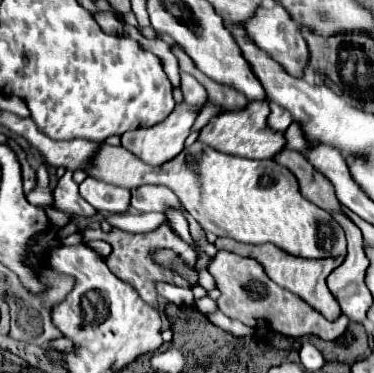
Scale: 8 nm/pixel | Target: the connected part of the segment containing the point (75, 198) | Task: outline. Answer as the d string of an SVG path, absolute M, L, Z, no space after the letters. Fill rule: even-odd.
M67 170L65 174L58 180L54 191L53 205L67 214L75 214L86 217L93 217L96 210L79 196L77 192L77 184L73 180L73 172ZM92 209L92 214L85 212Z

